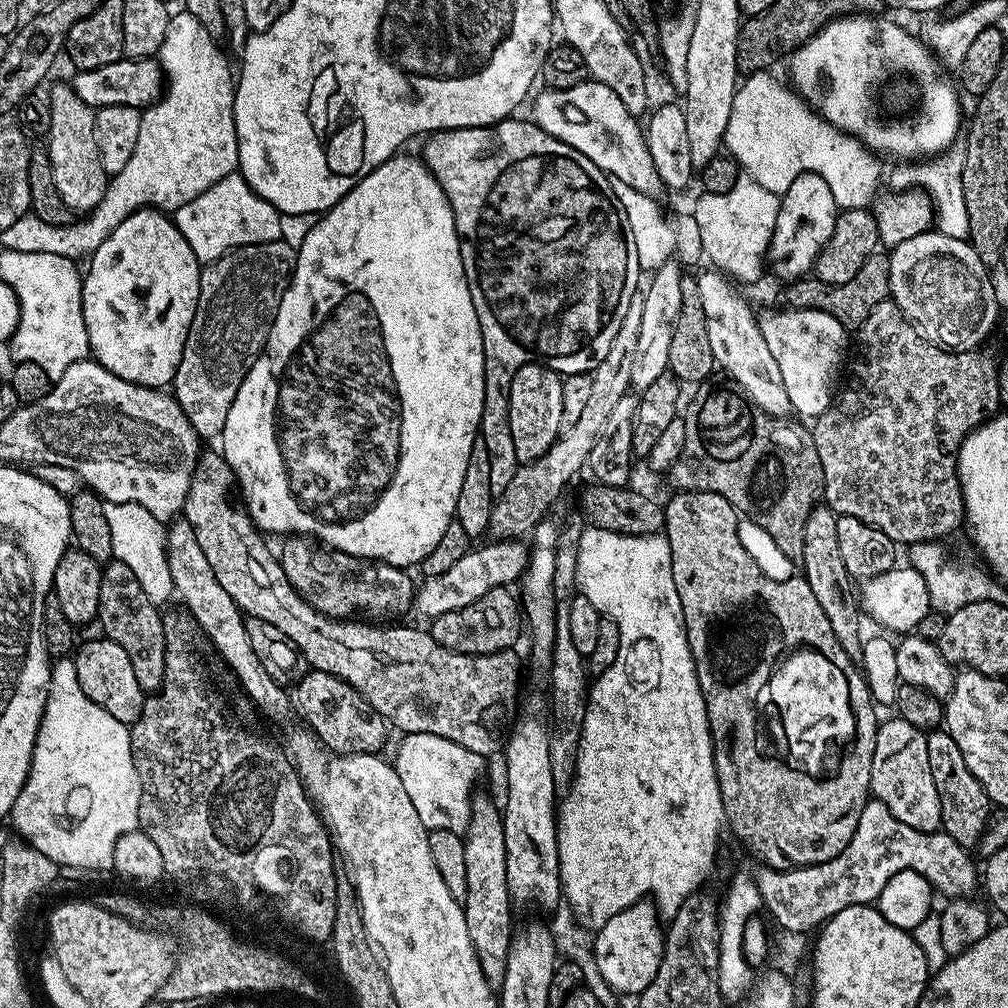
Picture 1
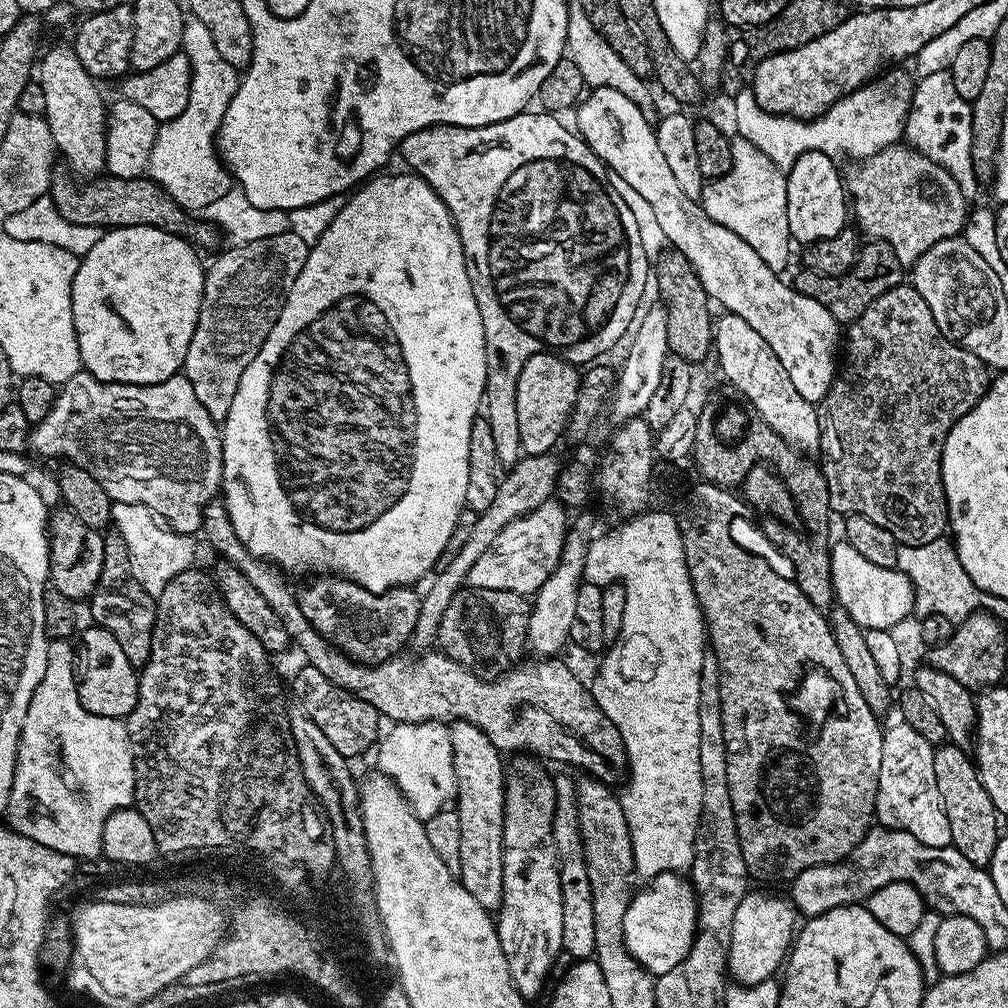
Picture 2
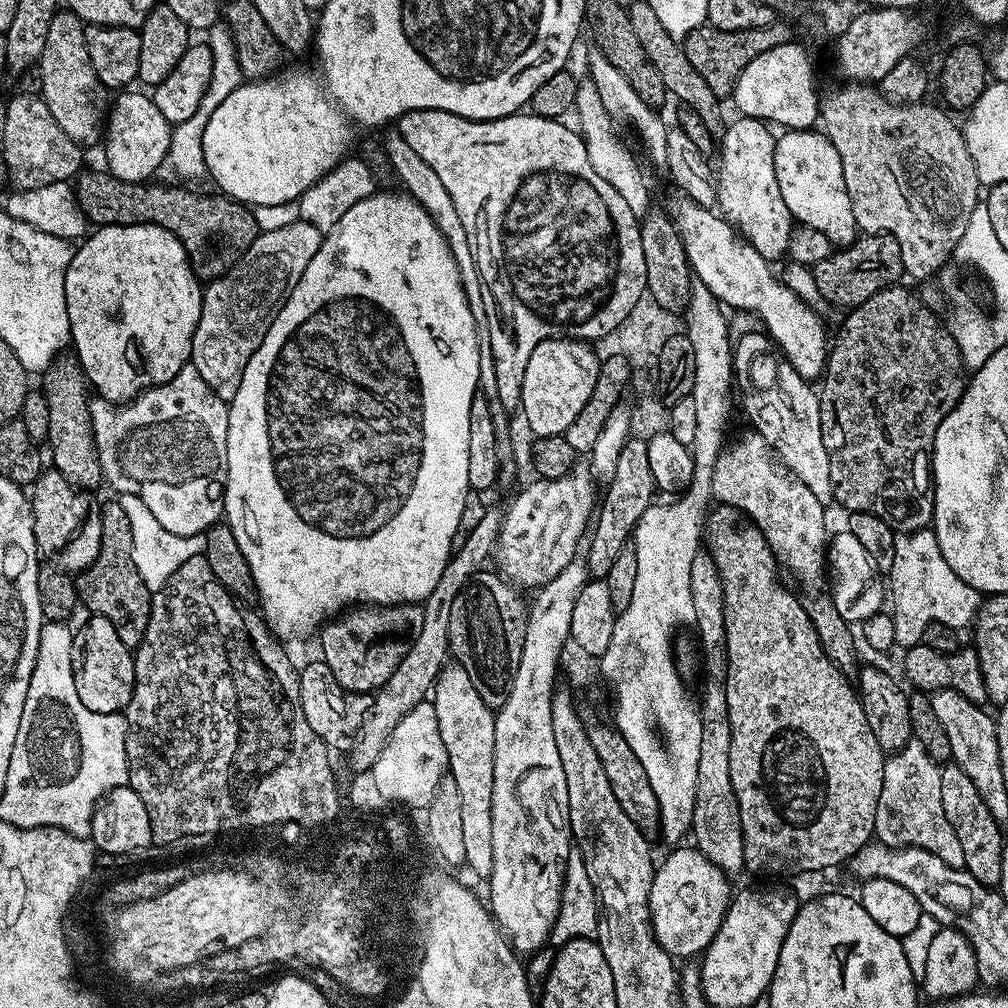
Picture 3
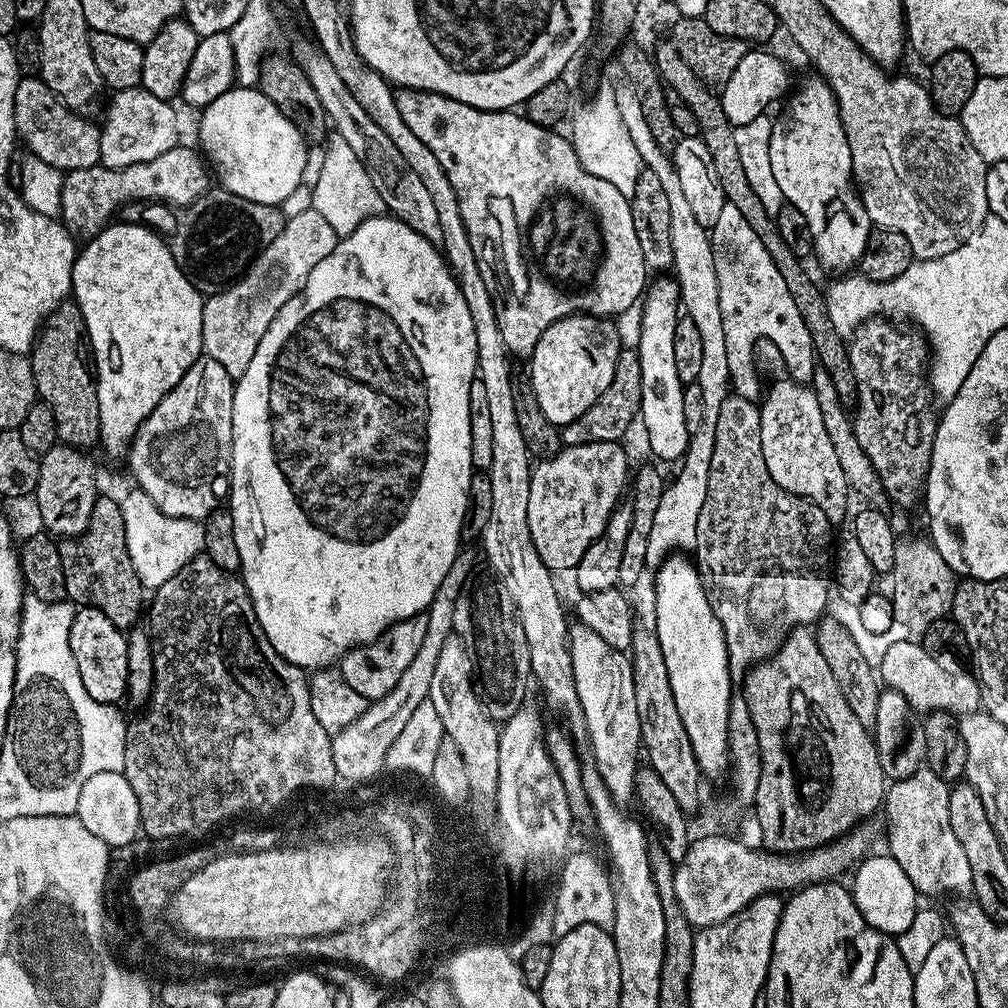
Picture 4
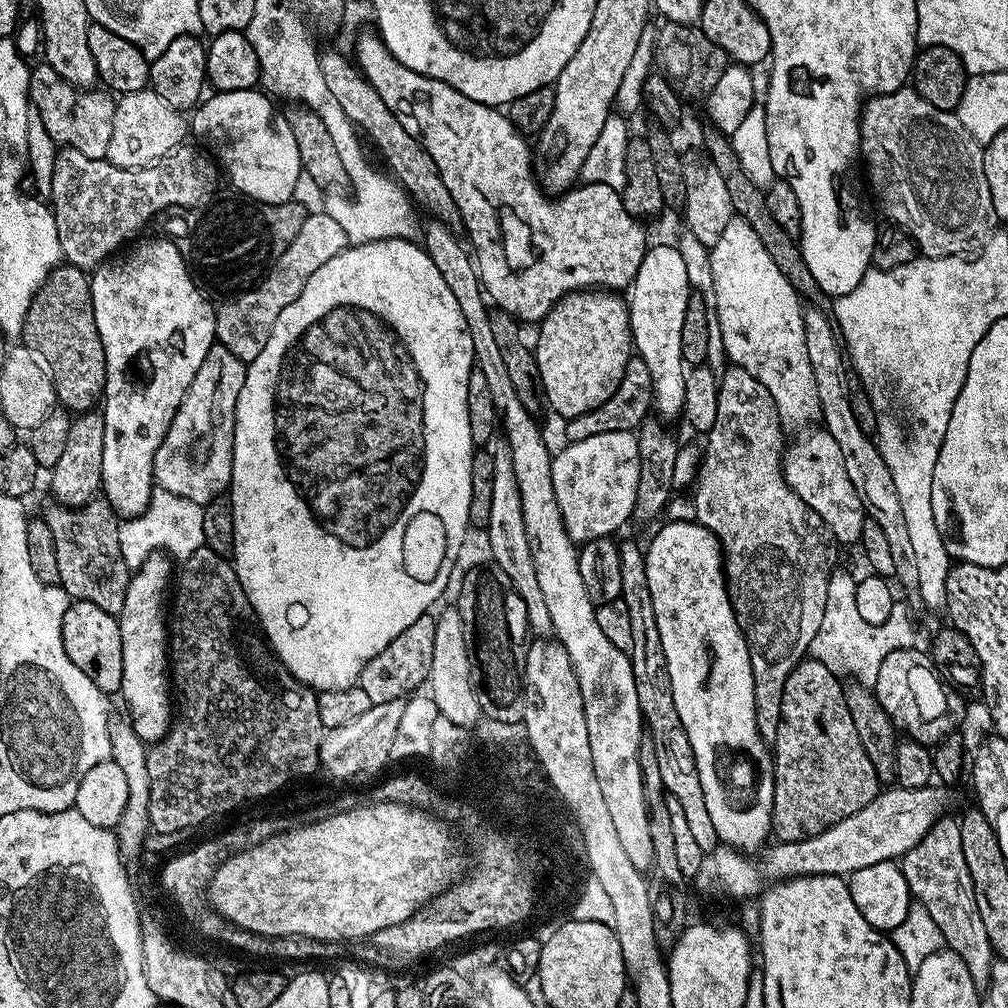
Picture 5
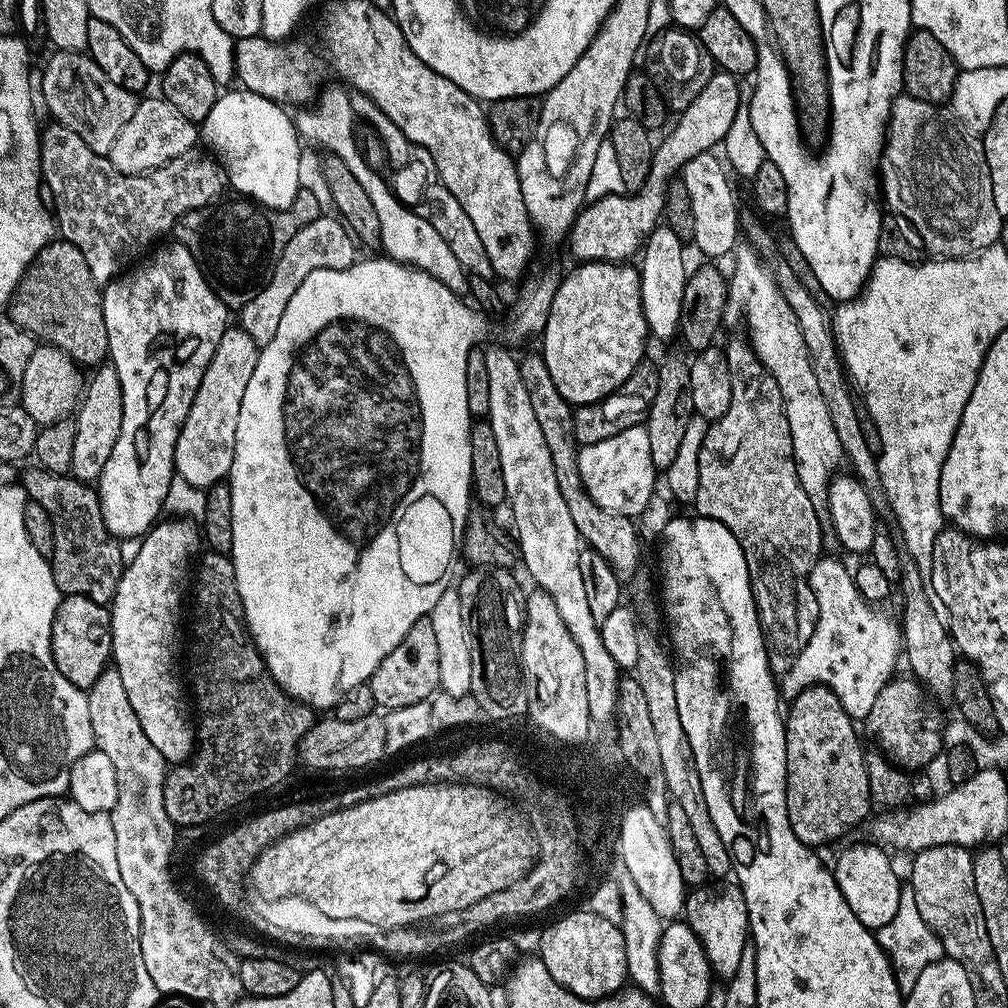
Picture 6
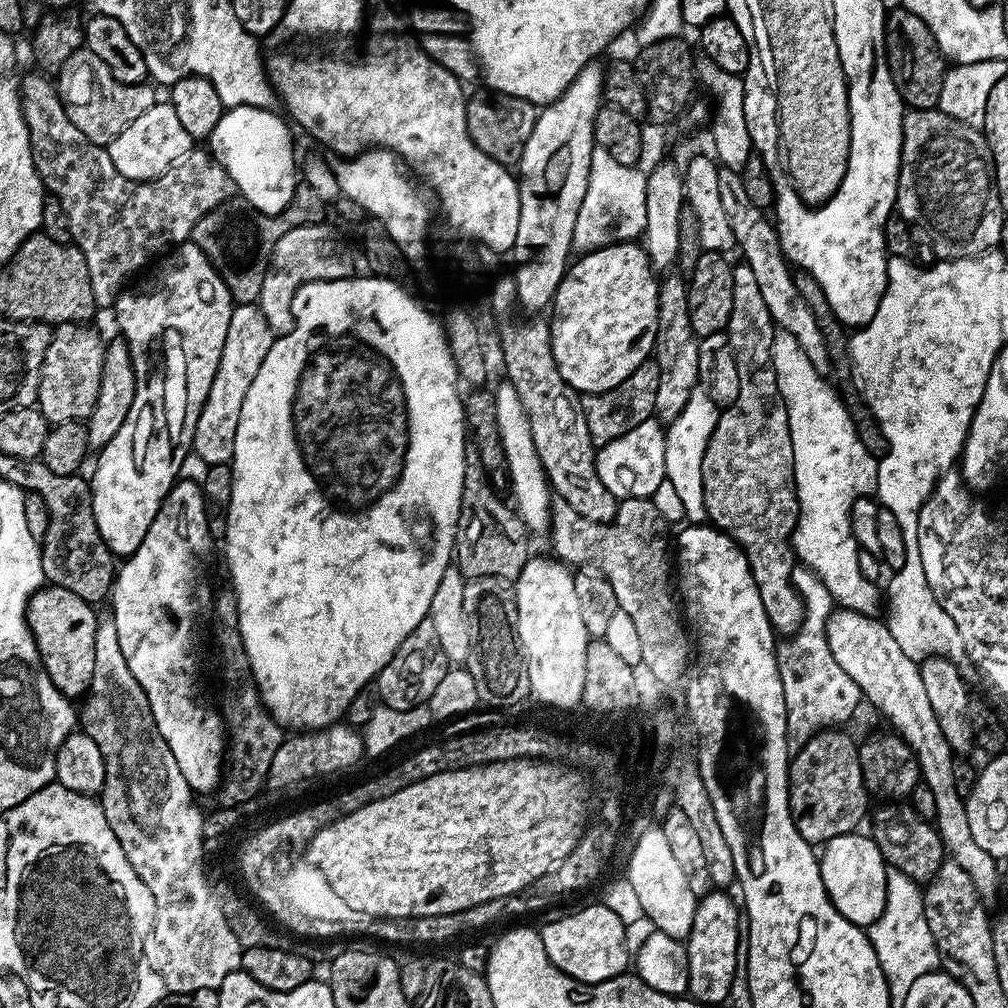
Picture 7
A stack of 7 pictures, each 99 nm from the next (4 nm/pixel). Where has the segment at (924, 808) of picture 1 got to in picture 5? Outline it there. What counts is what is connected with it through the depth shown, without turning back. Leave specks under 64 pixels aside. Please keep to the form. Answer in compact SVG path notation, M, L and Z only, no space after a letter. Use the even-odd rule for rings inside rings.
M941 818L899 861L901 872L908 883L908 891L915 903L930 910L930 918L942 930L947 951L958 954L974 978L974 986L987 989L992 977L994 953L990 938L986 938L986 926L982 926L982 914L978 914L978 902L974 898L974 882L970 870L966 870L966 858L962 855L962 834L955 819Z

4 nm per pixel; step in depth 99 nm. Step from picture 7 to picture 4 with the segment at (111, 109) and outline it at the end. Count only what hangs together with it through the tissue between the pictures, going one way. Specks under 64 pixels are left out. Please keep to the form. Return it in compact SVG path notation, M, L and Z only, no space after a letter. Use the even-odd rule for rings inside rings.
M23 77L18 82L14 96L14 116L19 139L28 147L33 156L50 162L58 171L65 174L83 168L94 168L100 164L100 128L92 125L86 116L72 112L46 86L46 82L36 77Z

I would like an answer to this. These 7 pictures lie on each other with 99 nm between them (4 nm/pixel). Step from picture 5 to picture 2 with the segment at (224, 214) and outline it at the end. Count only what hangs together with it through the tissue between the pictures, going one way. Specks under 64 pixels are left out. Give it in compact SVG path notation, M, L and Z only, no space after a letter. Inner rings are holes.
M63 167L53 168L50 195L58 214L66 218L66 222L94 226L101 230L129 228L130 226L154 226L172 232L175 236L190 237L191 243L201 249L210 247L215 242L216 236L218 240L217 229L207 222L199 222L200 224L192 228L193 217L175 204L170 194L162 191L151 178L127 180L101 174L89 179L84 189L75 188L71 179L73 180L73 177Z

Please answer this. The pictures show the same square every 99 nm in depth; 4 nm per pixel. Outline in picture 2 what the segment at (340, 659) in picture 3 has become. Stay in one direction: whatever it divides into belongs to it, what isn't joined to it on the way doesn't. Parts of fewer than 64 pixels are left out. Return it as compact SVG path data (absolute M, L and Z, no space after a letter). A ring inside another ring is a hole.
M316 574L309 584L296 592L296 601L306 614L306 622L322 634L339 652L345 652L360 664L381 664L397 655L407 640L416 635L421 593L412 586L391 588L385 592L371 592L350 578L335 574Z

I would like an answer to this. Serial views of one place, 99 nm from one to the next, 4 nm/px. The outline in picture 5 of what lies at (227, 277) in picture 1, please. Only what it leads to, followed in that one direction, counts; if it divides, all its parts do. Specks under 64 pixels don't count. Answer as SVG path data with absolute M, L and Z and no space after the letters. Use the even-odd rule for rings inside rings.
M323 210L309 211L306 222L302 222L302 230L294 237L294 242L286 246L286 250L276 259L276 263L268 269L263 280L255 288L233 295L231 299L216 308L216 338L224 344L239 360L251 362L262 354L262 346L266 346L266 338L270 338L270 330L274 330L274 322L278 322L278 314L302 294L302 286L310 282L310 274L330 258L349 247L346 230L330 218Z

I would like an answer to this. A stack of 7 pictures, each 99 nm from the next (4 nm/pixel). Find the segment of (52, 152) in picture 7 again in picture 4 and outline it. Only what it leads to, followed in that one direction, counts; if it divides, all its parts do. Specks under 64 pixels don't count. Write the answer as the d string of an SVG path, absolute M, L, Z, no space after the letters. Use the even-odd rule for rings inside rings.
M177 146L166 150L166 154L157 160L129 168L97 166L67 173L62 186L64 205L59 219L73 237L87 242L113 223L115 216L112 215L119 208L120 211L127 209L130 204L140 204L144 200L161 200L164 204L179 206L193 204L209 191L208 176L210 180L210 168L205 157L193 148Z

